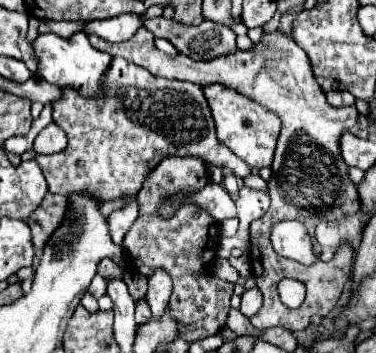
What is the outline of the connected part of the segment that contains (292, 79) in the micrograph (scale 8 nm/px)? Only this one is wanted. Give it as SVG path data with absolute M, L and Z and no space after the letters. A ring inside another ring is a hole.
M140 27L130 39L122 43L110 43L98 35L88 35L92 47L98 51L104 51L108 55L124 57L126 61L132 61L140 67L146 67L156 77L168 77L178 81L190 81L200 87L220 83L224 87L232 87L234 91L240 91L240 95L252 99L254 103L260 103L268 111L276 113L282 121L280 139L274 155L272 165L272 179L268 181L270 199L272 205L260 219L252 221L250 225L250 261L252 261L252 273L256 277L256 285L264 295L262 309L250 319L250 323L256 329L268 329L268 327L286 327L290 331L302 331L310 325L312 315L330 315L330 311L336 307L344 285L350 279L352 273L352 255L354 251L348 249L348 245L340 247L336 257L328 262L320 264L300 265L292 259L276 255L270 245L270 231L276 223L288 219L288 221L302 221L310 235L314 237L316 223L322 221L334 221L340 219L344 213L354 213L358 209L356 205L356 185L348 177L348 165L340 157L338 139L344 131L350 131L350 127L358 121L356 107L340 107L334 109L328 105L324 91L320 85L316 85L310 61L300 49L294 39L282 35L282 33L270 33L264 35L264 45L268 55L256 55L254 51L238 51L236 55L218 57L212 61L194 61L182 53L176 57L166 55L154 47L154 35ZM284 277L294 277L306 285L306 299L304 305L298 309L286 307L278 297L278 281Z

